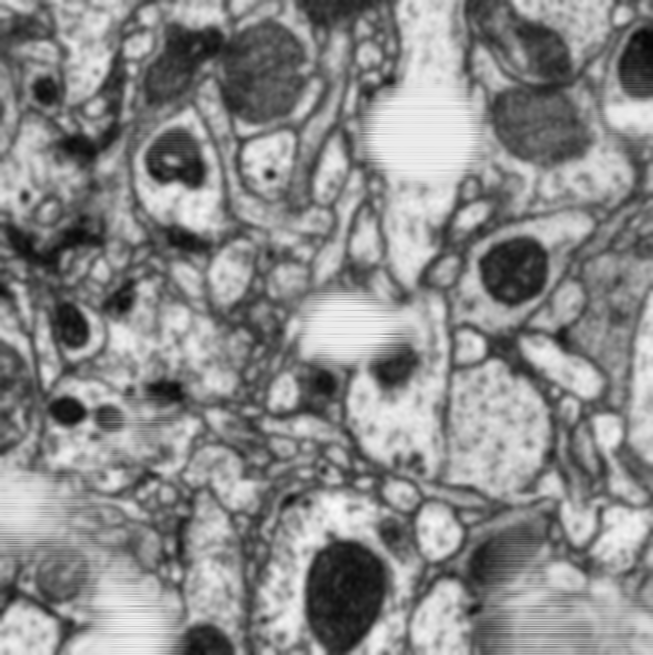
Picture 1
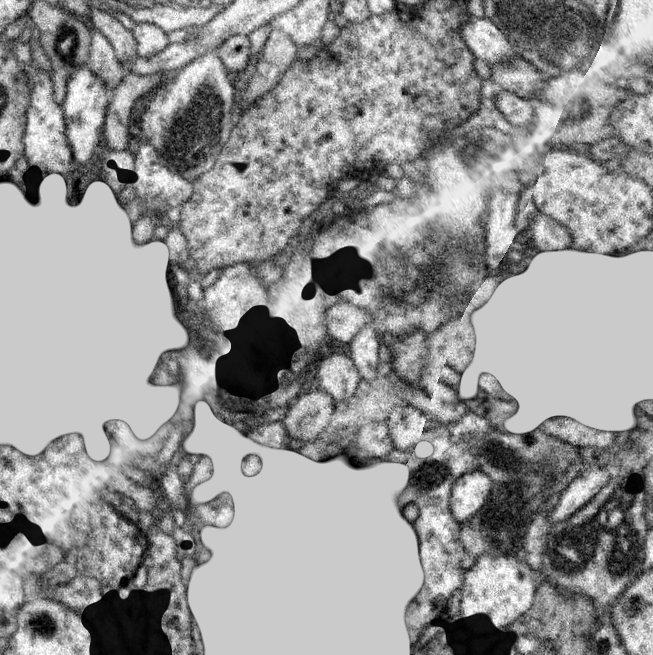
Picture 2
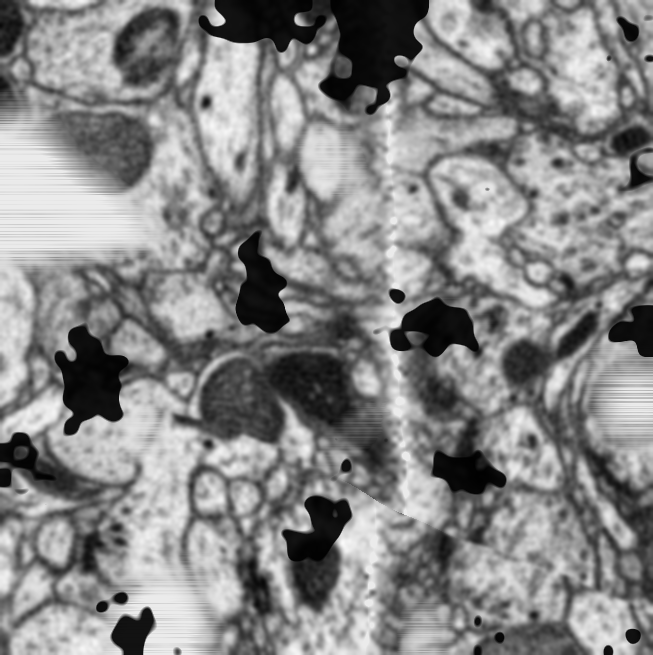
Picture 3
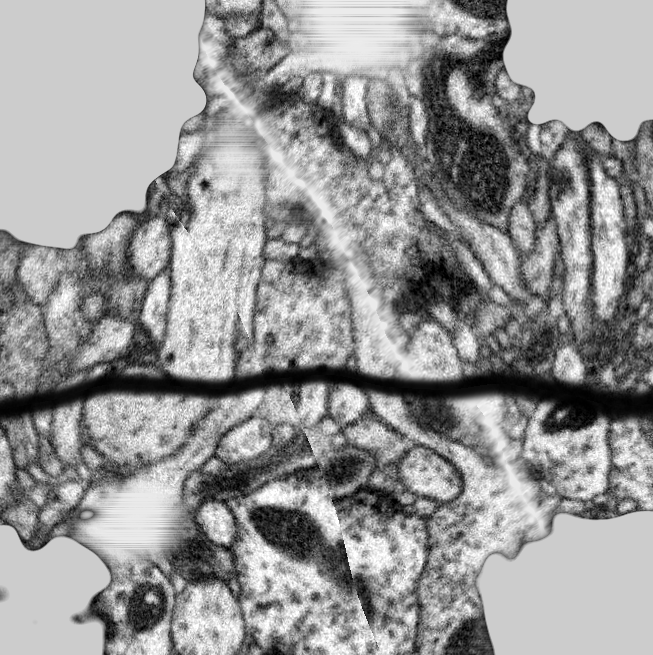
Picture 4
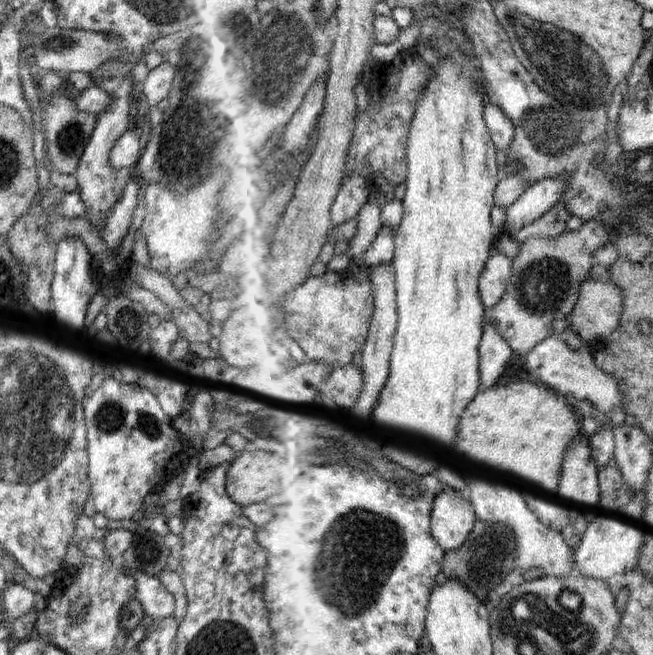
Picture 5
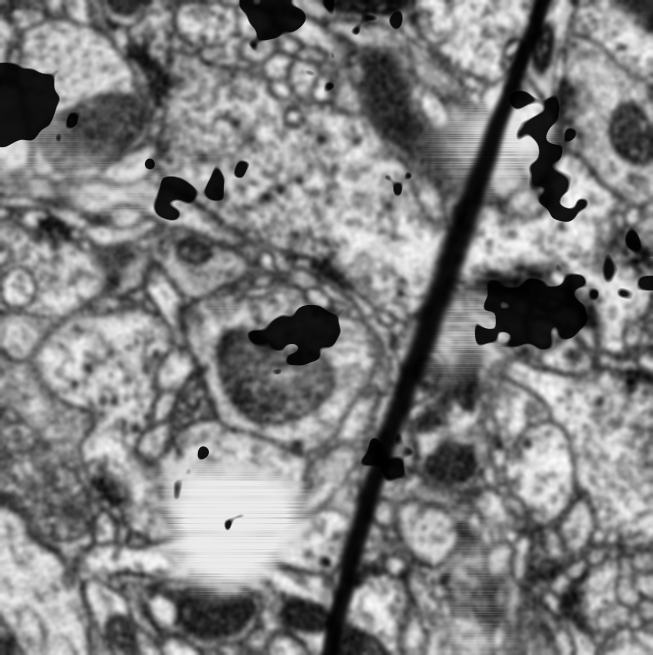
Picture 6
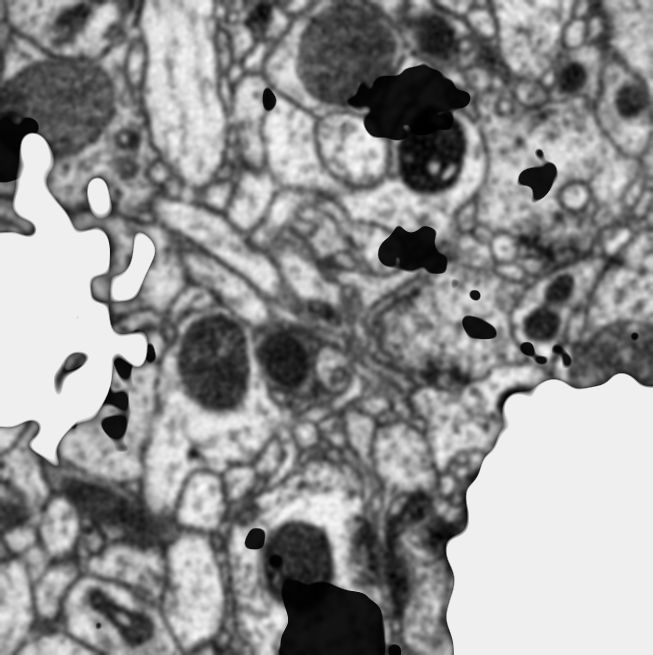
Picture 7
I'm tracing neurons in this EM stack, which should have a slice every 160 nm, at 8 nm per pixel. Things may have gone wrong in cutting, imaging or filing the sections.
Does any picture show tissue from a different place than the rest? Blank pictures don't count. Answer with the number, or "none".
none

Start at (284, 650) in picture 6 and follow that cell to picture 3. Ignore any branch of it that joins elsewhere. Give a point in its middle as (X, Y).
(209, 491)

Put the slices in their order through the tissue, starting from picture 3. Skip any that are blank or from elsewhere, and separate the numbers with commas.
3, 7, 1, 5, 4, 2, 6

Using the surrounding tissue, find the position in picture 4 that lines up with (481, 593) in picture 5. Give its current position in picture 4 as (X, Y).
(185, 568)

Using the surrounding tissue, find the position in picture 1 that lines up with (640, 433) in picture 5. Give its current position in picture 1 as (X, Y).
(602, 418)

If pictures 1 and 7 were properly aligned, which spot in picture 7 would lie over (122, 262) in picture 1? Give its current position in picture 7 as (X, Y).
(491, 242)

